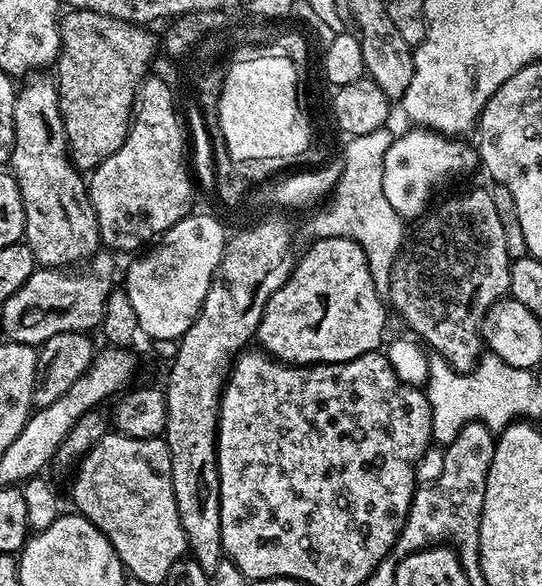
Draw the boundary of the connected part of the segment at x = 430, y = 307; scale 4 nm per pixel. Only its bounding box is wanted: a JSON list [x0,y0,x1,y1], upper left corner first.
[387,187,513,372]

